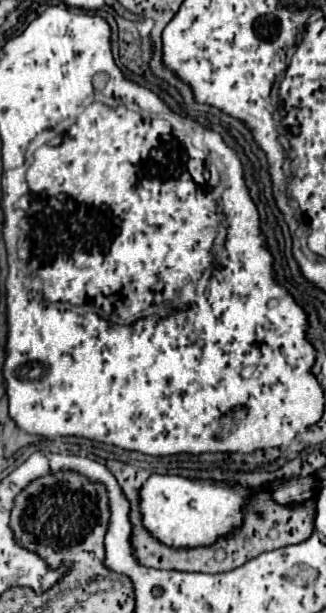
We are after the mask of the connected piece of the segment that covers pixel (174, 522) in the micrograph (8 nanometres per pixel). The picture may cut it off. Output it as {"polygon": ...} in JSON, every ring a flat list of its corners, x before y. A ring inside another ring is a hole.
{"polygon":[[154,474,146,480,146,486,140,492,140,510,144,516,144,526,164,544,174,548,206,546,210,542,216,542,216,538,220,536,228,536,230,530,240,526,240,510,248,494,250,490,244,490,240,486,230,488,228,484,218,482,200,482,182,476]]}

